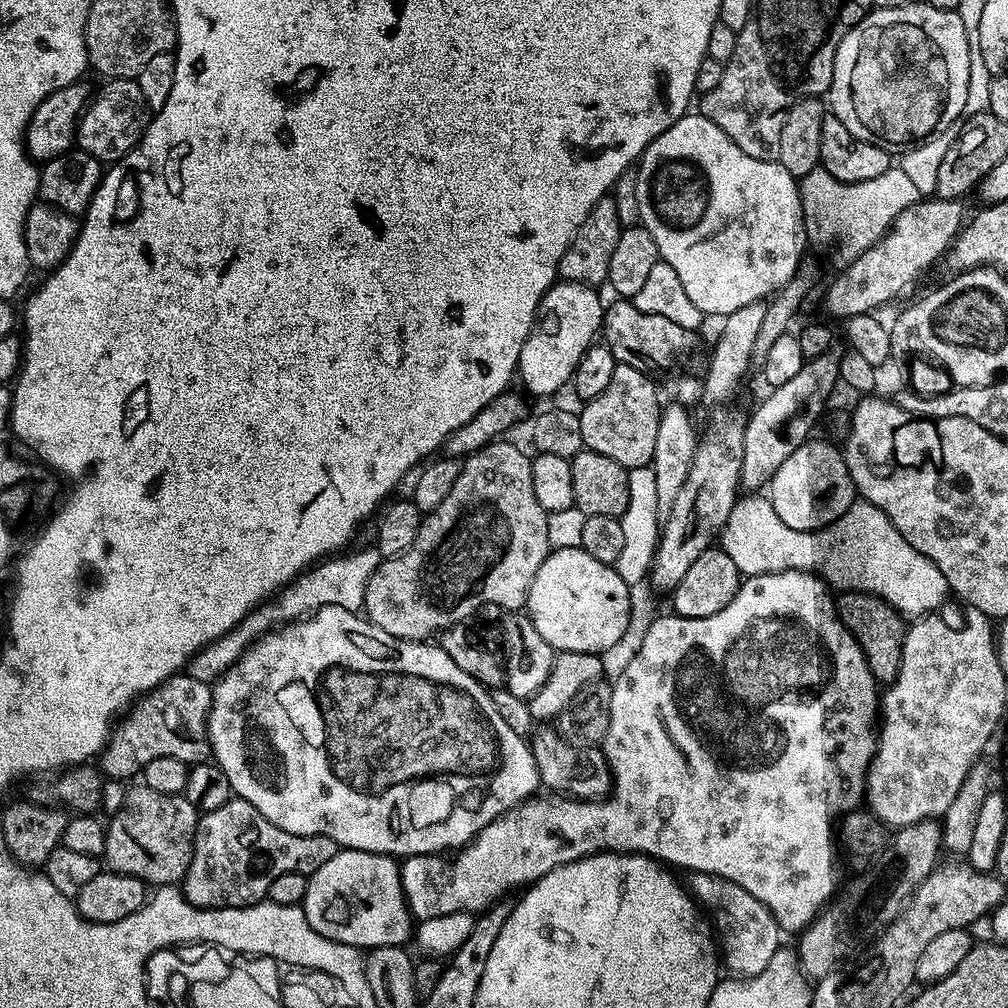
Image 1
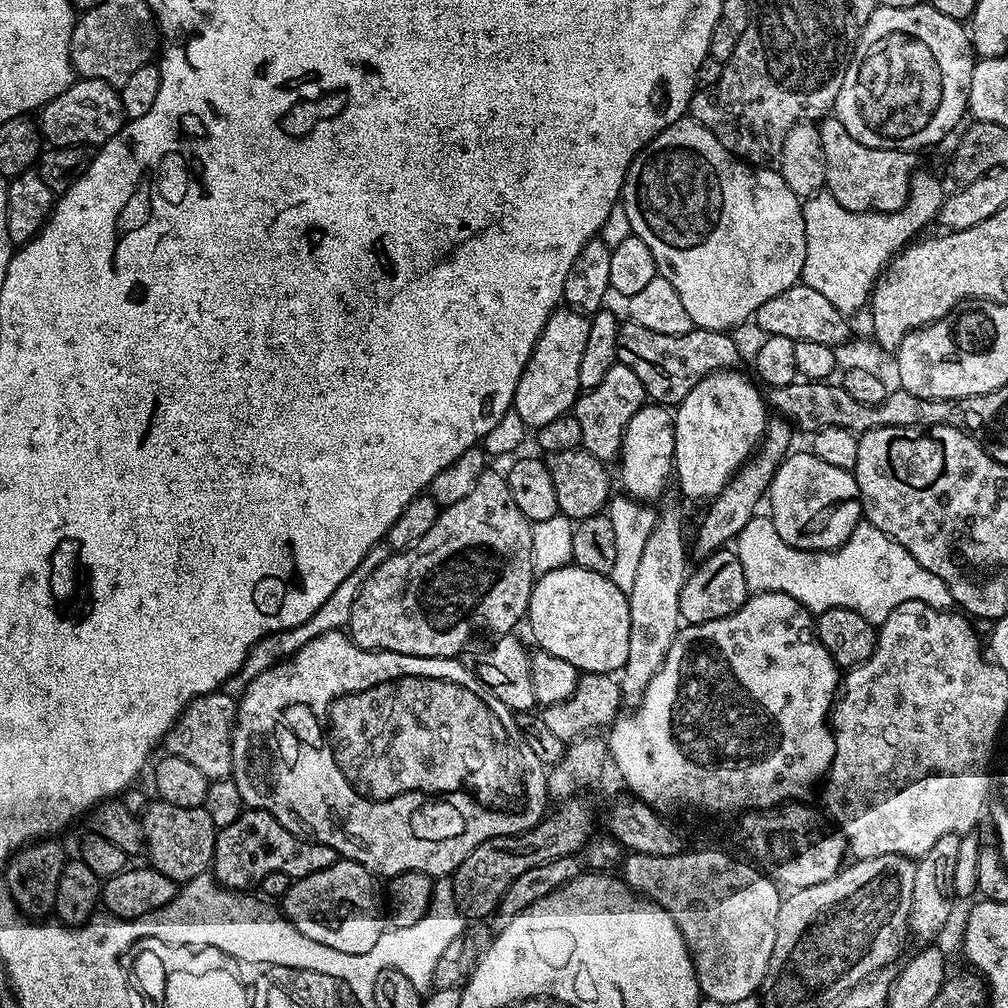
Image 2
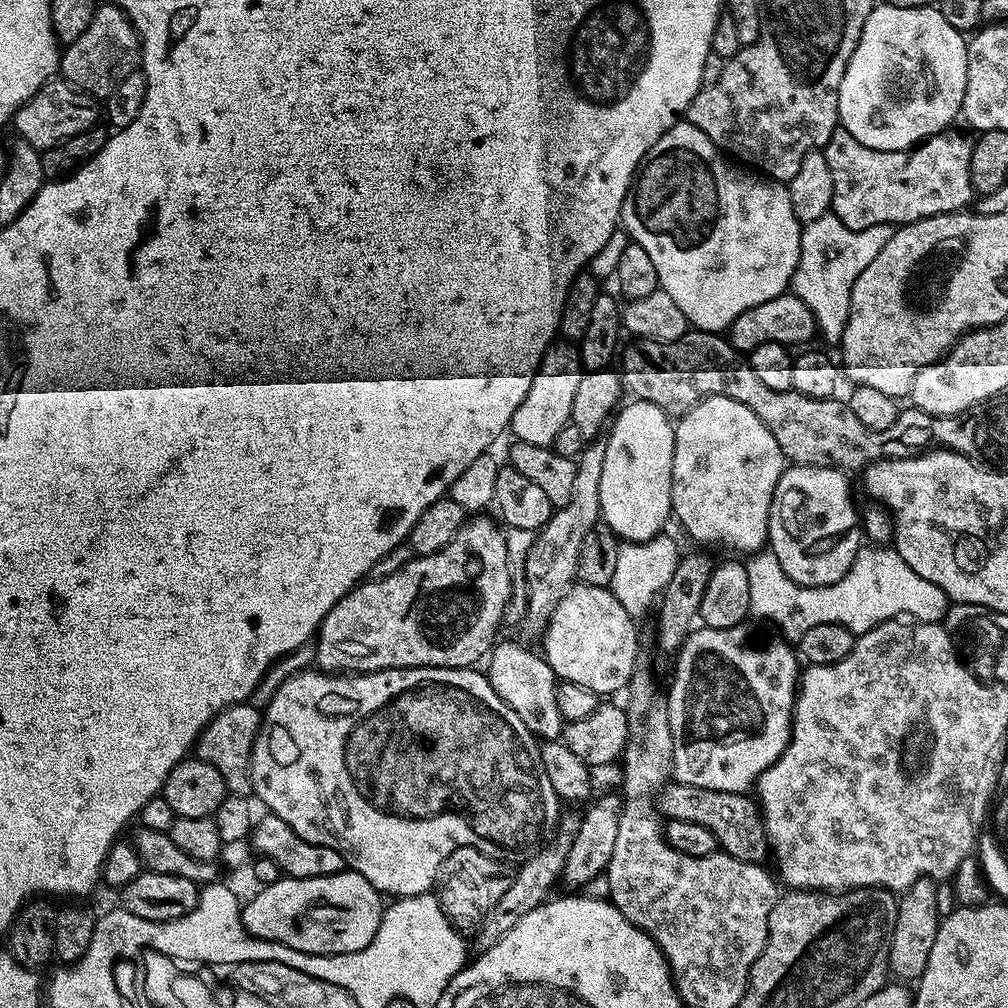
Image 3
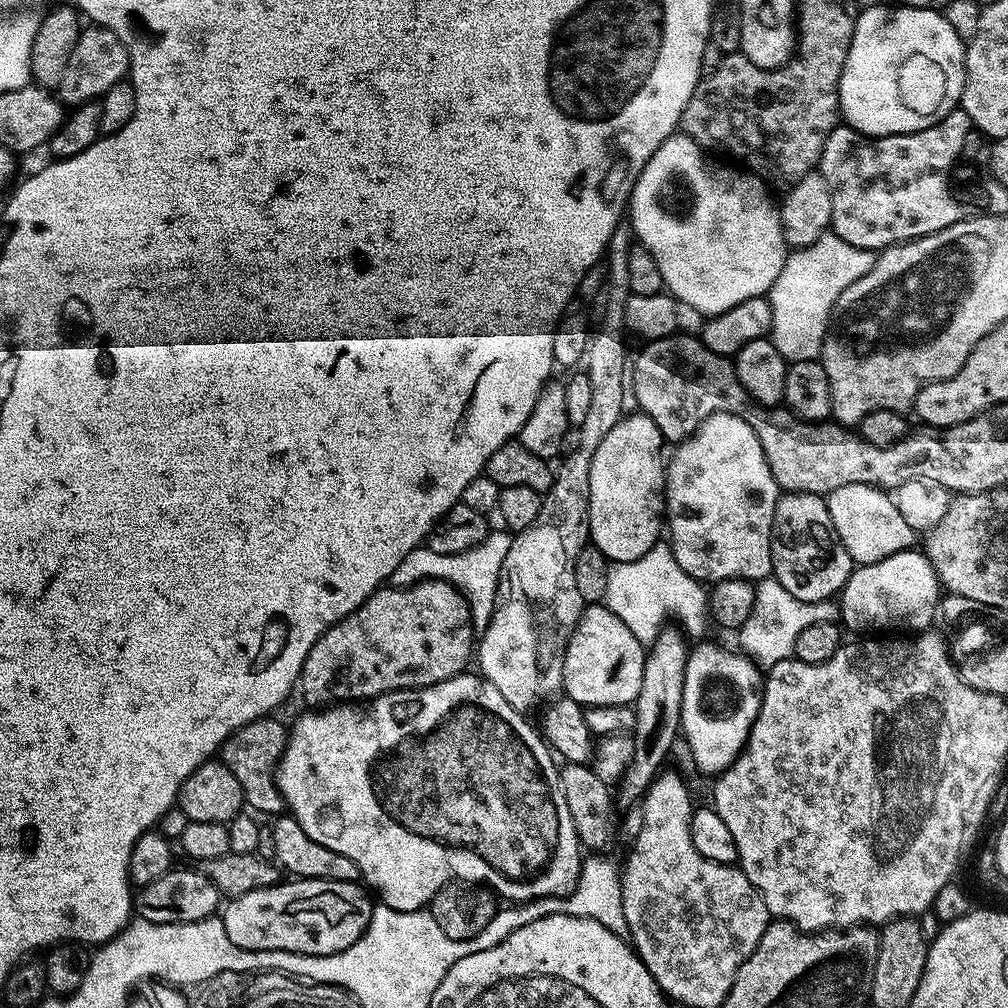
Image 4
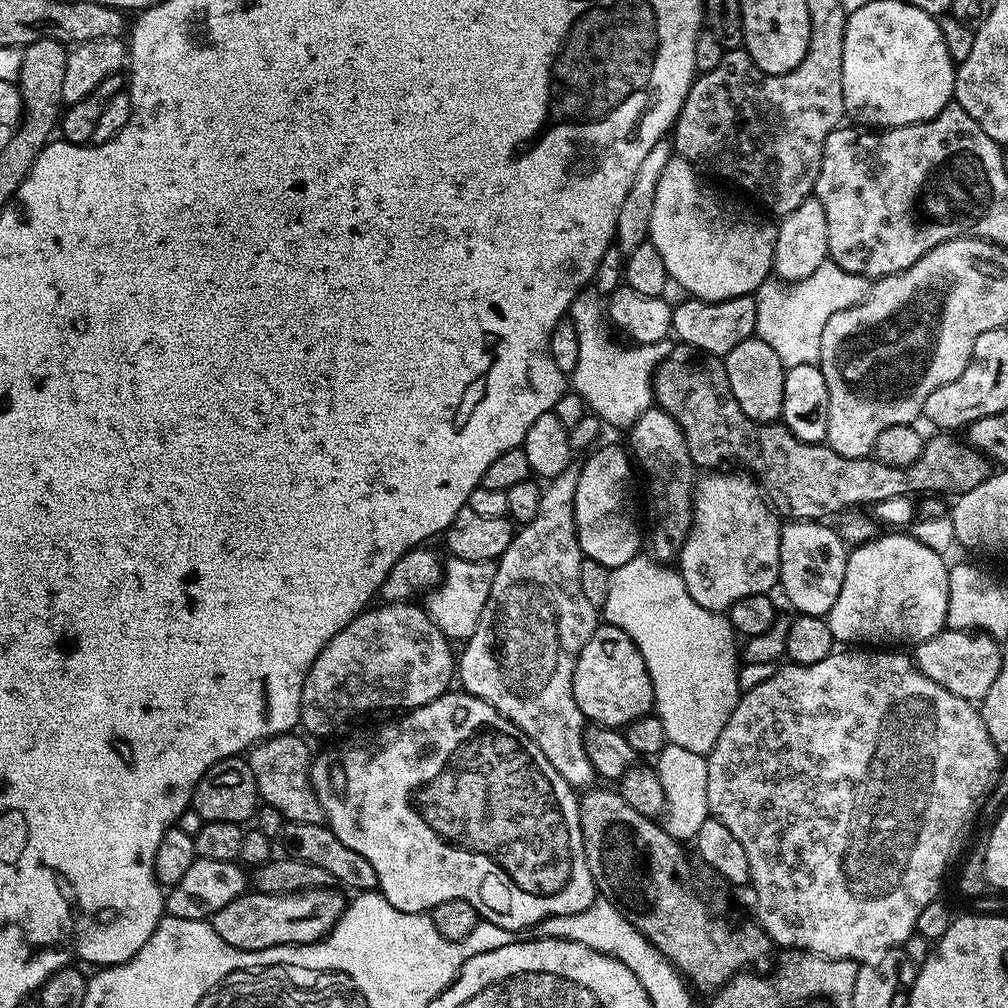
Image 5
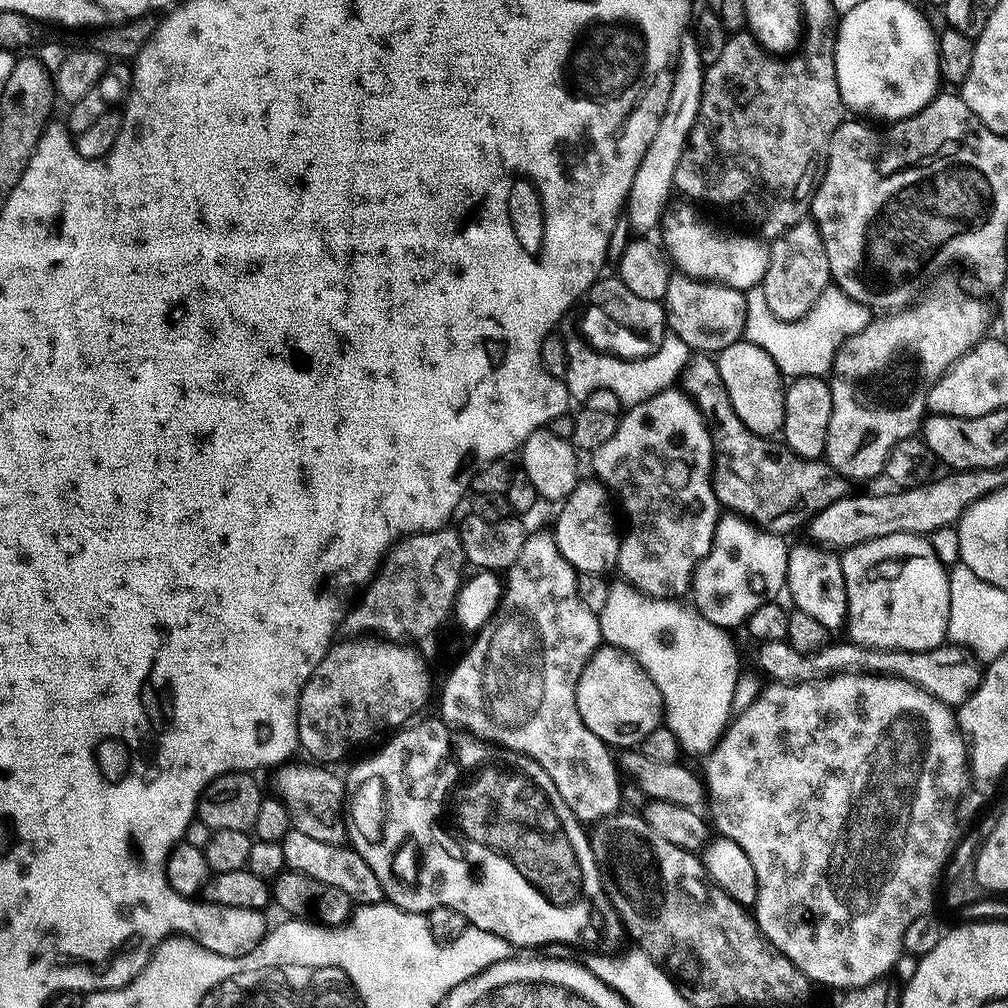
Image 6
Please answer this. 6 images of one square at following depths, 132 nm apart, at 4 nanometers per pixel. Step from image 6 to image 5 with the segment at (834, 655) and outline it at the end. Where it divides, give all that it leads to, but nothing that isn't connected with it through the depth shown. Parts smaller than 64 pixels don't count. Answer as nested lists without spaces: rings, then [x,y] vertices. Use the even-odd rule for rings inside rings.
[[[948,628],[934,638],[923,640],[915,645],[914,659],[916,666],[926,674],[926,678],[934,678],[950,694],[958,694],[958,698],[979,702],[994,686],[994,678],[998,678],[998,670],[1002,670],[1002,647],[999,639],[987,634],[963,632],[957,628]]]

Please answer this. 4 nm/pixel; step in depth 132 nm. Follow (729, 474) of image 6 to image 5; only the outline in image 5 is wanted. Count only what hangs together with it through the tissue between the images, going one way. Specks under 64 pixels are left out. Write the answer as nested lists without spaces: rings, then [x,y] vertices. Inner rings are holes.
[[[687,346],[673,347],[672,353],[669,354],[664,361],[656,367],[656,374],[652,378],[652,395],[655,403],[662,410],[666,410],[666,414],[670,414],[678,422],[678,426],[683,428],[684,437],[686,438],[686,446],[690,450],[690,458],[693,465],[700,470],[720,470],[725,467],[724,464],[727,460],[737,460],[754,477],[757,484],[760,485],[767,501],[772,505],[773,509],[781,517],[788,520],[818,520],[821,522],[827,521],[827,516],[832,516],[835,512],[837,514],[843,513],[845,510],[855,509],[858,504],[865,504],[871,506],[882,502],[886,498],[898,498],[899,496],[906,496],[909,494],[917,494],[916,492],[952,492],[951,494],[959,494],[962,492],[969,492],[974,490],[974,486],[978,486],[990,474],[990,461],[987,456],[976,451],[971,444],[965,442],[963,439],[955,440],[955,435],[952,434],[932,434],[936,436],[928,436],[924,442],[924,449],[918,458],[918,462],[914,462],[906,468],[899,468],[898,466],[886,466],[882,461],[875,458],[863,456],[862,458],[842,458],[833,448],[828,447],[827,443],[823,444],[807,444],[798,438],[794,438],[794,434],[790,434],[790,430],[785,428],[783,423],[773,422],[771,424],[760,424],[757,420],[746,418],[746,414],[742,414],[742,410],[738,406],[738,402],[734,398],[734,394],[730,390],[730,382],[726,378],[726,366],[723,359],[718,356],[710,356],[707,352],[700,352],[697,348],[689,348]]]

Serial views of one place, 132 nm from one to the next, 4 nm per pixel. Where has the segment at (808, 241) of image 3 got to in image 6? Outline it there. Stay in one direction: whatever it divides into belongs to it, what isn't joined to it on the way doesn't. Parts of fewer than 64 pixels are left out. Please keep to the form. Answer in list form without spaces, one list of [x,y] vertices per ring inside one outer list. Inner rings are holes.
[[[829,286],[814,302],[814,306],[800,320],[779,320],[770,314],[770,306],[766,306],[763,287],[747,289],[746,322],[743,339],[754,346],[766,350],[770,358],[779,366],[785,377],[819,376],[827,377],[832,370],[832,361],[836,351],[844,341],[858,334],[874,318],[873,309],[862,302],[854,302],[840,288]]]

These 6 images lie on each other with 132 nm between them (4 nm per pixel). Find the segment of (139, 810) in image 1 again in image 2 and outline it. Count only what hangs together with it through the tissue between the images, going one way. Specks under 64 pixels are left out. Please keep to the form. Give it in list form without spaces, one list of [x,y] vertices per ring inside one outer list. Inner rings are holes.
[[[153,799],[142,813],[142,827],[147,863],[166,874],[166,878],[187,882],[205,875],[211,869],[218,829],[214,822],[210,822],[210,814],[206,814],[202,806],[170,806],[170,802]]]

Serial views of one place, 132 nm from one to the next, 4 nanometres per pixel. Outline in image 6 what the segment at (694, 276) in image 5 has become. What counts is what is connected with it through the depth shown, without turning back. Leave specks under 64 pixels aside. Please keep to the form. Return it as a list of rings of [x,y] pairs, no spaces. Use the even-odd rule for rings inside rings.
[[[673,207],[662,221],[674,252],[673,259],[676,258],[680,262],[679,267],[689,274],[695,274],[731,288],[747,290],[757,287],[766,274],[769,245],[751,235],[748,235],[749,237],[731,236],[728,232],[719,232],[714,225],[707,224],[695,212],[697,211],[695,207],[684,207],[688,208],[674,209]]]

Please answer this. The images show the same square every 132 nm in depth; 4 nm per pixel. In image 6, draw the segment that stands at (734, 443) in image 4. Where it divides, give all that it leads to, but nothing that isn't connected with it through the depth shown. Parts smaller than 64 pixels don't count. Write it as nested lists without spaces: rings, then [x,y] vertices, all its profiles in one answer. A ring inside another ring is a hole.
[[[735,514],[721,515],[716,524],[714,542],[710,546],[710,554],[696,567],[696,574],[692,579],[690,589],[693,605],[701,616],[706,617],[712,625],[718,625],[723,630],[738,624],[743,625],[750,614],[758,606],[777,599],[779,592],[783,593],[788,578],[789,545],[784,545],[785,537],[775,532],[766,532],[756,527],[749,520]]]

